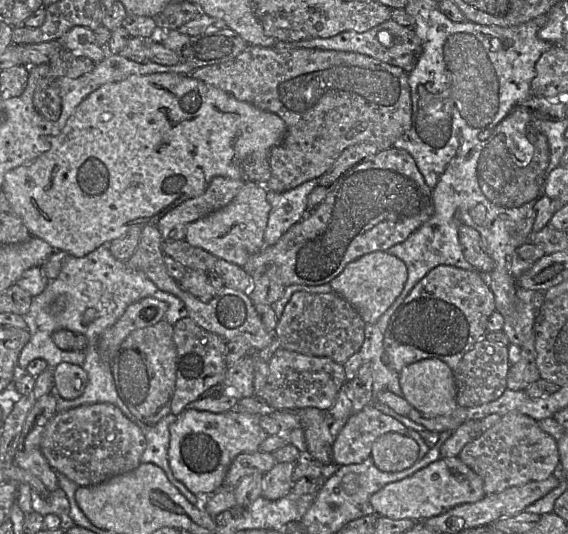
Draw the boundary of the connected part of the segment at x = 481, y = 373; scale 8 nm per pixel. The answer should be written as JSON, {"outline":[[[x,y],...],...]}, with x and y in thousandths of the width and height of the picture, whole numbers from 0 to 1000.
{"outline":[[[854,633],[842,637],[798,693],[805,758],[829,764],[877,747],[893,727],[896,689],[894,648],[879,646]]]}

